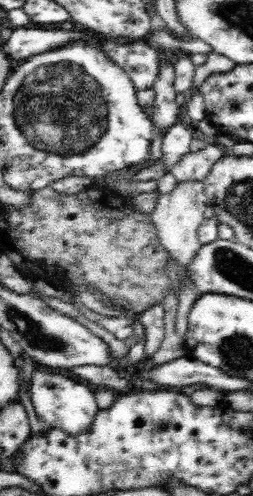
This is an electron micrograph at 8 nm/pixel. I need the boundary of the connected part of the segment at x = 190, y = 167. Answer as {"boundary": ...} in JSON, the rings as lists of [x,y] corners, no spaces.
{"boundary":[[[209,145],[199,152],[190,152],[172,168],[178,183],[203,182],[212,166],[223,156],[217,145]]]}

